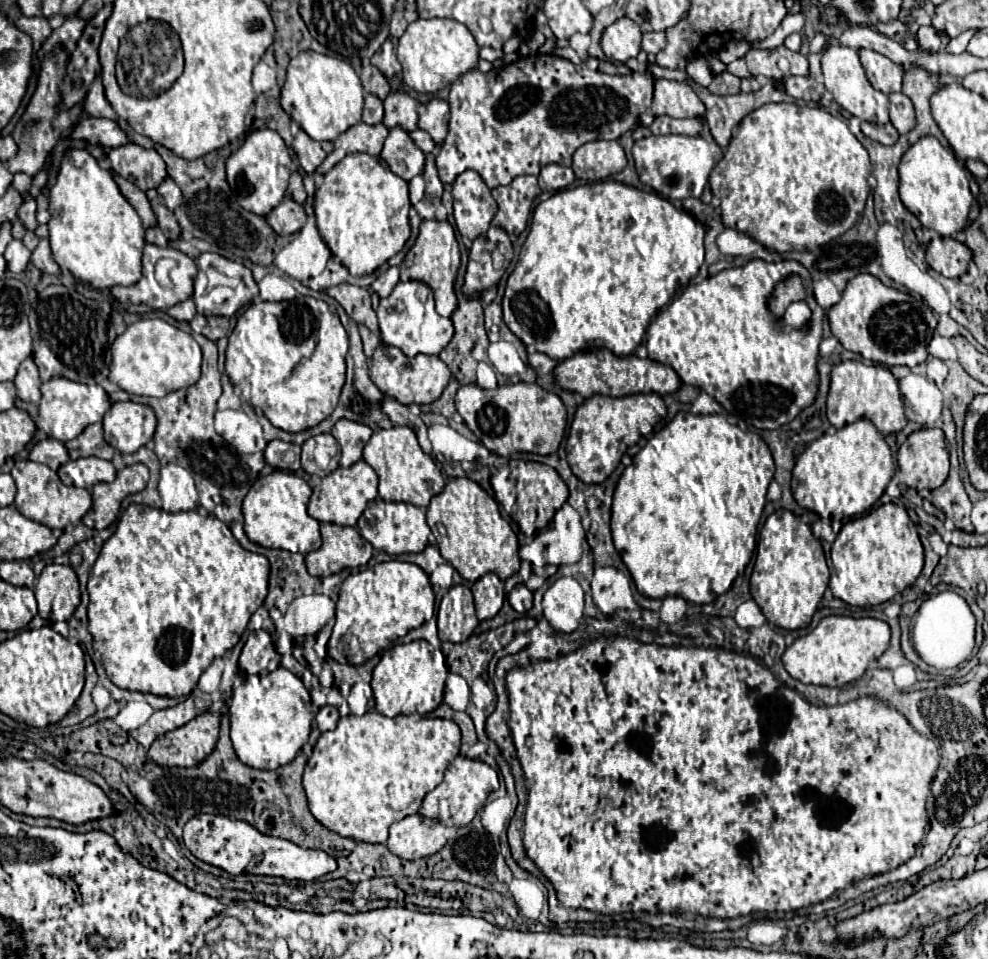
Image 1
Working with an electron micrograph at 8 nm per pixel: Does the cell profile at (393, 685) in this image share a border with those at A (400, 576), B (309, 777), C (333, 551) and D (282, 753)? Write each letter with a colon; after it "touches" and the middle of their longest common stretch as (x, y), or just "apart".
A: touches (389, 646)
B: touches (396, 715)
C: apart
D: apart

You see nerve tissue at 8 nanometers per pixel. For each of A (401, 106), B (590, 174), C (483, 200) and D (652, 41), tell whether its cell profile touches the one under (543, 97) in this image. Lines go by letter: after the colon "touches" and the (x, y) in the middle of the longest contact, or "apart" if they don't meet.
A: apart
B: touches (589, 141)
C: touches (478, 175)
D: apart

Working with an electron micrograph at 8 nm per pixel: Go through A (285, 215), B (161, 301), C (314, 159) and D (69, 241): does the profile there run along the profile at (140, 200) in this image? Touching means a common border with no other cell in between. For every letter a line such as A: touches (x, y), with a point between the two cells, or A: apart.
A: apart
B: apart
C: apart
D: touches (127, 199)

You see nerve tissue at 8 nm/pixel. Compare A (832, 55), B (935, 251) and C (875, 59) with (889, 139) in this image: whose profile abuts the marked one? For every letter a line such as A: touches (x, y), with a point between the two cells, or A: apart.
A: touches (874, 123)
B: apart
C: apart

